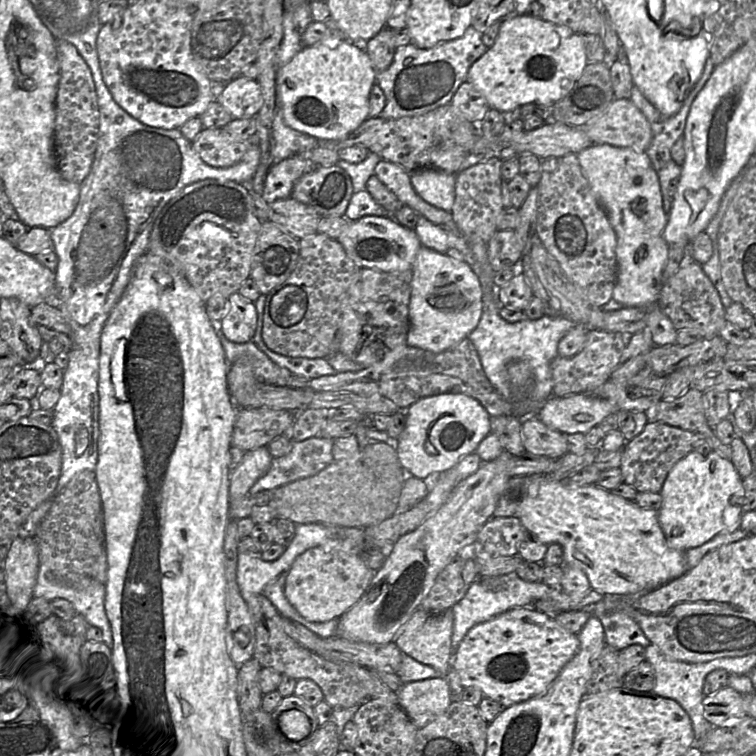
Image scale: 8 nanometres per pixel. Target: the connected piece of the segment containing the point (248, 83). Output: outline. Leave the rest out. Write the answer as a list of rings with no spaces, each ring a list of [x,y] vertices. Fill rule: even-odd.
[[[237,76],[224,86],[217,101],[233,119],[248,119],[256,117],[263,96],[256,80]]]

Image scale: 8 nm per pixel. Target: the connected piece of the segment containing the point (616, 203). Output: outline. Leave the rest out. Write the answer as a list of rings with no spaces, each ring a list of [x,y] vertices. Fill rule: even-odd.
[[[592,144],[577,154],[579,165],[589,185],[607,213],[609,222],[617,237],[617,276],[612,299],[625,307],[648,308],[646,328],[654,346],[676,344],[677,330],[668,316],[656,306],[663,286],[663,267],[667,260],[669,244],[663,238],[668,215],[663,209],[660,182],[652,163],[645,152],[632,148],[615,147],[609,144]]]

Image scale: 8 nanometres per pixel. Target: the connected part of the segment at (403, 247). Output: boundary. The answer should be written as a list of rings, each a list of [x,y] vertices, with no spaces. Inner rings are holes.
[[[365,216],[355,221],[346,221],[337,241],[358,268],[382,272],[412,270],[416,254],[422,246],[414,229],[403,227],[388,216]]]

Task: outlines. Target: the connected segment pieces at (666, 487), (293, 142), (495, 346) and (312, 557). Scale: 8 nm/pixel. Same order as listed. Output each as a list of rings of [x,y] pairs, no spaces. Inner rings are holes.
[[[713,450],[707,454],[692,451],[668,473],[659,492],[662,498],[658,518],[667,545],[686,550],[702,545],[720,534],[736,531],[743,518],[743,479],[730,459]]]
[[[276,90],[276,107],[271,127],[270,145],[273,164],[277,164],[290,156],[301,153],[301,144],[298,143],[298,137],[303,135],[306,134],[290,128],[285,123],[281,107],[278,103]]]
[[[483,310],[478,325],[468,338],[477,350],[486,376],[504,398],[509,402],[545,401],[552,395],[551,362],[559,355],[558,343],[575,325],[575,322],[564,316],[546,314],[535,320],[527,318],[509,323],[497,311]],[[512,361],[524,361],[531,368],[532,379],[524,389],[516,389],[510,384],[506,367]]]
[[[314,547],[299,555],[287,575],[284,594],[306,620],[325,622],[338,619],[361,599],[375,575],[359,554]]]

